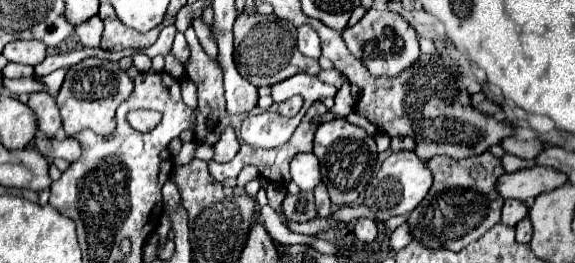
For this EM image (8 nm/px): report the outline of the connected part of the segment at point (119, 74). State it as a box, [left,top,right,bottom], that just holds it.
[56,57,132,135]

